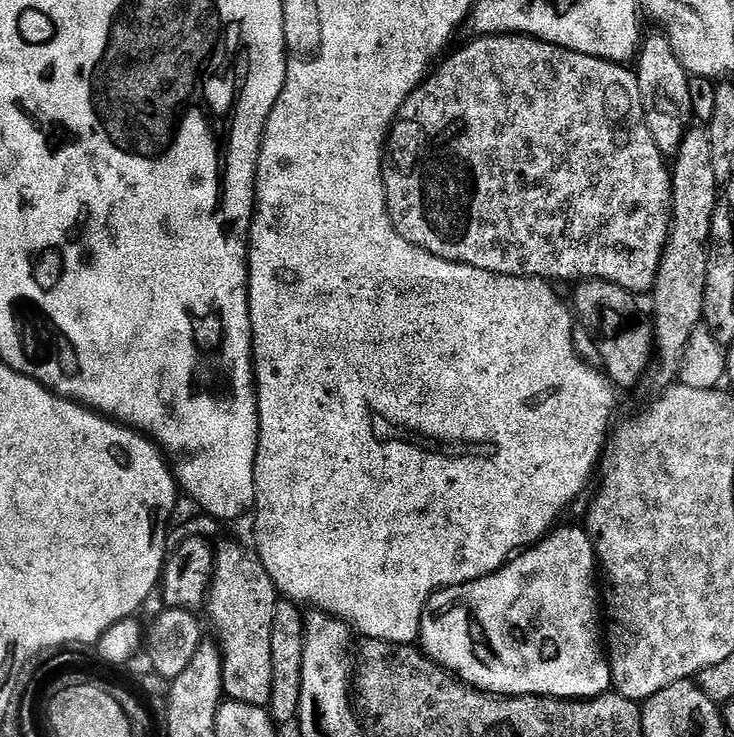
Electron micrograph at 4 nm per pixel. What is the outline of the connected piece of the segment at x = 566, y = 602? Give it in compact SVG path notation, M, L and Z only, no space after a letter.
M583 527L559 528L549 532L539 544L513 556L498 571L491 572L490 575L478 578L474 582L466 582L453 588L441 588L439 592L433 592L420 619L419 643L423 651L441 668L451 672L463 683L493 696L554 696L562 700L578 700L603 696L609 691L612 688L612 665L608 663L606 648L602 643L602 628L600 632L602 612L601 609L600 612L596 609L596 576L598 580L596 550Z

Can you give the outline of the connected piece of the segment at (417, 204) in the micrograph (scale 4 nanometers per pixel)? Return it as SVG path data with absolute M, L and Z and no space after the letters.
M519 34L481 36L471 42L473 44L458 49L436 73L433 71L415 92L410 93L406 103L401 106L396 119L392 121L384 153L384 189L388 192L388 213L392 219L392 225L398 230L398 234L402 234L402 238L406 238L406 242L424 248L438 258L449 260L451 264L469 264L499 276L530 276L549 282L557 282L556 280L572 280L571 282L605 280L606 282L614 282L633 294L651 293L656 282L656 275L660 270L660 262L664 257L664 248L668 245L668 235L672 230L672 174L669 165L666 163L666 157L658 150L658 146L646 126L642 94L638 90L638 78L635 71L623 63L614 60L599 60L590 54L578 54L574 50L566 50L562 46L554 46L536 40L533 36Z

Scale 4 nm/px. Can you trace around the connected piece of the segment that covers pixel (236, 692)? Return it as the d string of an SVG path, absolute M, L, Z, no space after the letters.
M232 540L218 544L216 576L208 593L206 612L216 619L224 635L224 696L250 706L268 708L272 702L274 661L270 659L270 630L274 630L274 610L278 599L276 583L266 574L251 551Z

